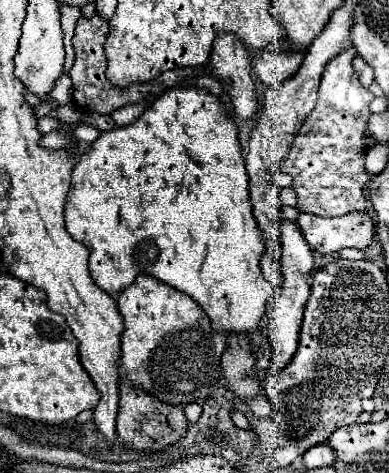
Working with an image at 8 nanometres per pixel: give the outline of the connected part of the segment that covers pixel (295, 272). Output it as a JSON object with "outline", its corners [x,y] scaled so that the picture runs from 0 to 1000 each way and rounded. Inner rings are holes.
{"outline":[[[722,467],[722,510],[728,510],[728,603],[722,615],[702,632],[697,658],[697,704],[692,704],[692,734],[697,734],[697,759],[692,759],[692,789],[722,784],[748,767],[763,734],[769,734],[769,700],[779,679],[779,653],[794,632],[794,590],[805,573],[805,531],[779,505],[769,480],[748,467]]]}

